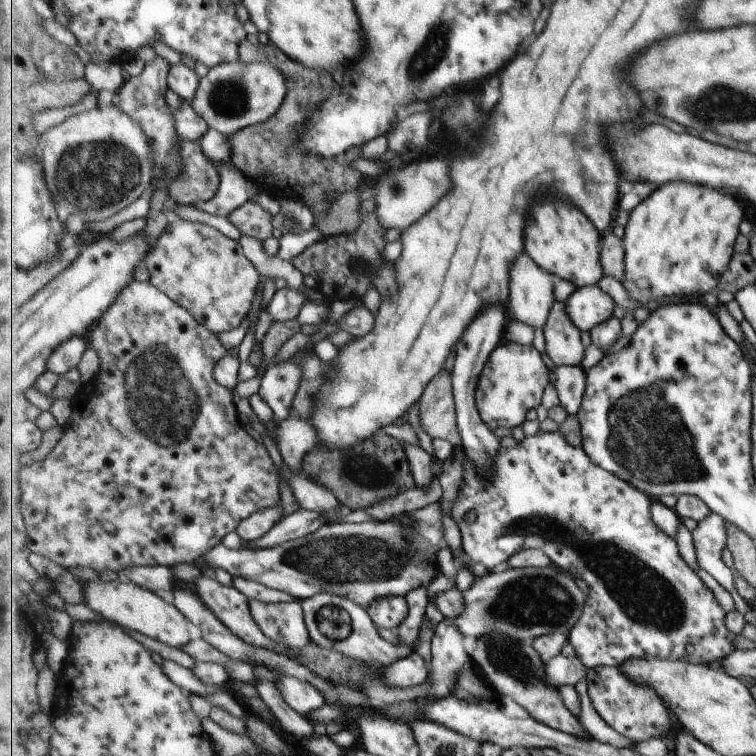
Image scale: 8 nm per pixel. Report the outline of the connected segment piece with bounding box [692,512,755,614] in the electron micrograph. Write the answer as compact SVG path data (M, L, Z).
M715 512L710 513L703 521L697 522L692 536L701 568L731 594L736 610L742 614L755 610L754 605L747 603L737 591L733 570L721 558L723 550L728 548L728 523L725 518Z

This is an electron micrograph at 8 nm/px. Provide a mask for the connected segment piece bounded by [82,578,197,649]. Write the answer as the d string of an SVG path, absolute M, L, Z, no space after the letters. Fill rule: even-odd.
M119 578L110 582L100 580L87 582L87 584L85 582L82 586L85 602L105 619L117 625L133 629L169 647L179 649L197 636L196 630L175 604L167 604L163 598L155 594L155 591L138 586L135 582Z

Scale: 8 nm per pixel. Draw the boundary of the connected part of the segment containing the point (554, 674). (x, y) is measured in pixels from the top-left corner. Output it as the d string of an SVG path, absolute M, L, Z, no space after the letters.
M563 654L543 659L545 666L545 683L549 687L558 689L559 686L577 684L579 680L586 680L586 672L589 668L577 657L567 658Z

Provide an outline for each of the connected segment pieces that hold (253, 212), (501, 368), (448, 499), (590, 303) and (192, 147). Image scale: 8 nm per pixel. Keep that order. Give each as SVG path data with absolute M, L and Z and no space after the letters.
M255 200L243 204L228 217L228 220L239 230L241 236L259 240L273 237L274 217Z
M503 342L493 352L479 378L475 397L481 419L491 431L523 426L527 412L542 406L544 391L553 380L546 356L539 353L535 346Z
M454 445L454 447L453 454L443 461L442 472L439 475L443 492L439 506L441 506L443 515L450 518L457 498L460 498L460 493L465 486L466 461L468 461L463 448L457 445Z
M599 286L575 289L565 301L569 319L579 331L590 331L613 317L615 302Z
M181 139L180 156L182 169L167 185L168 200L193 206L212 200L219 191L220 177L200 144Z

